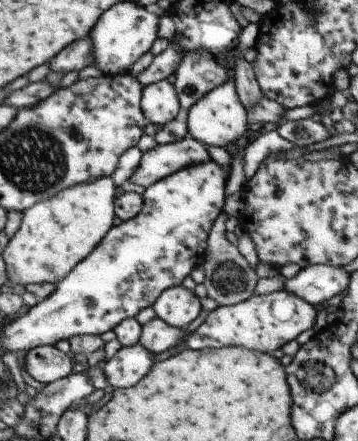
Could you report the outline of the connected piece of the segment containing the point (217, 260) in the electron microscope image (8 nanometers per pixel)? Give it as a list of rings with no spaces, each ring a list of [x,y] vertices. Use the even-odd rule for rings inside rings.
[[[226,211],[220,213],[216,219],[213,232],[210,233],[205,261],[202,264],[205,270],[205,282],[207,297],[218,303],[219,306],[234,306],[246,302],[253,297],[259,283],[258,275],[246,257],[240,253],[237,245],[233,245],[226,239],[226,220],[230,217]]]

